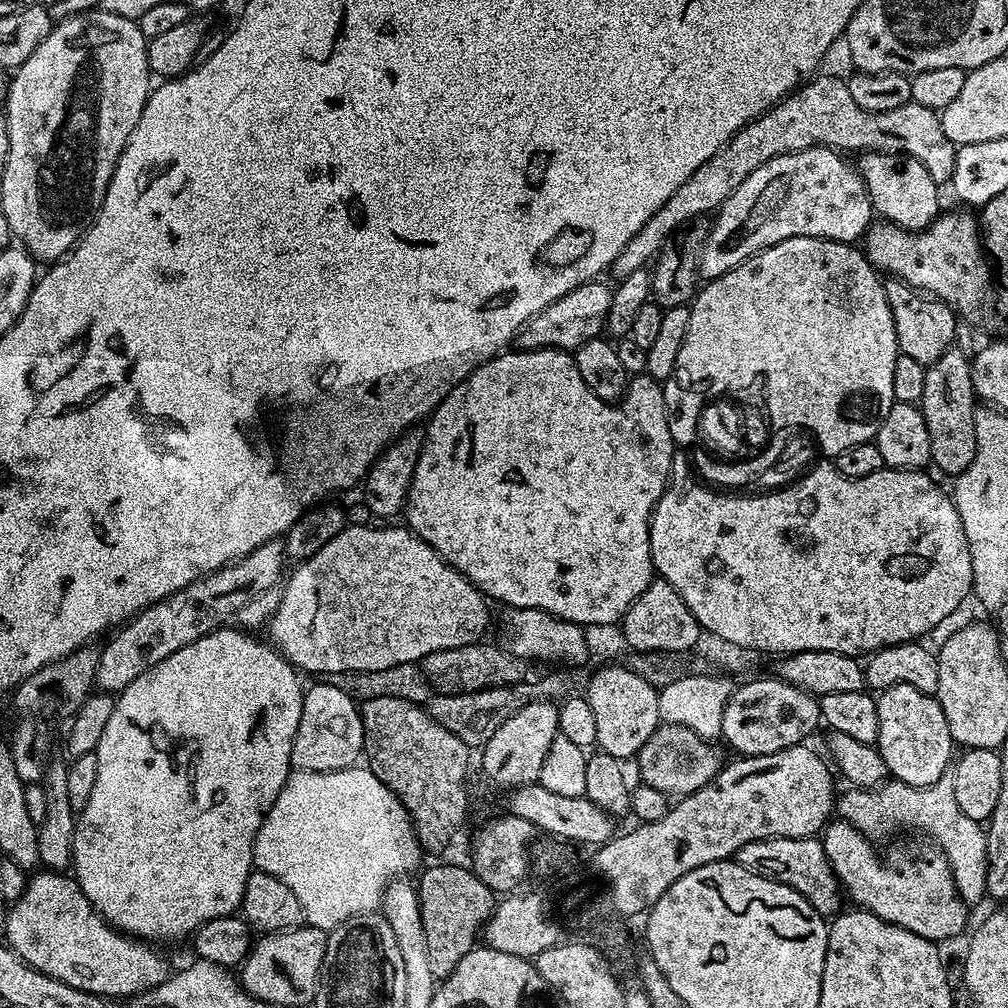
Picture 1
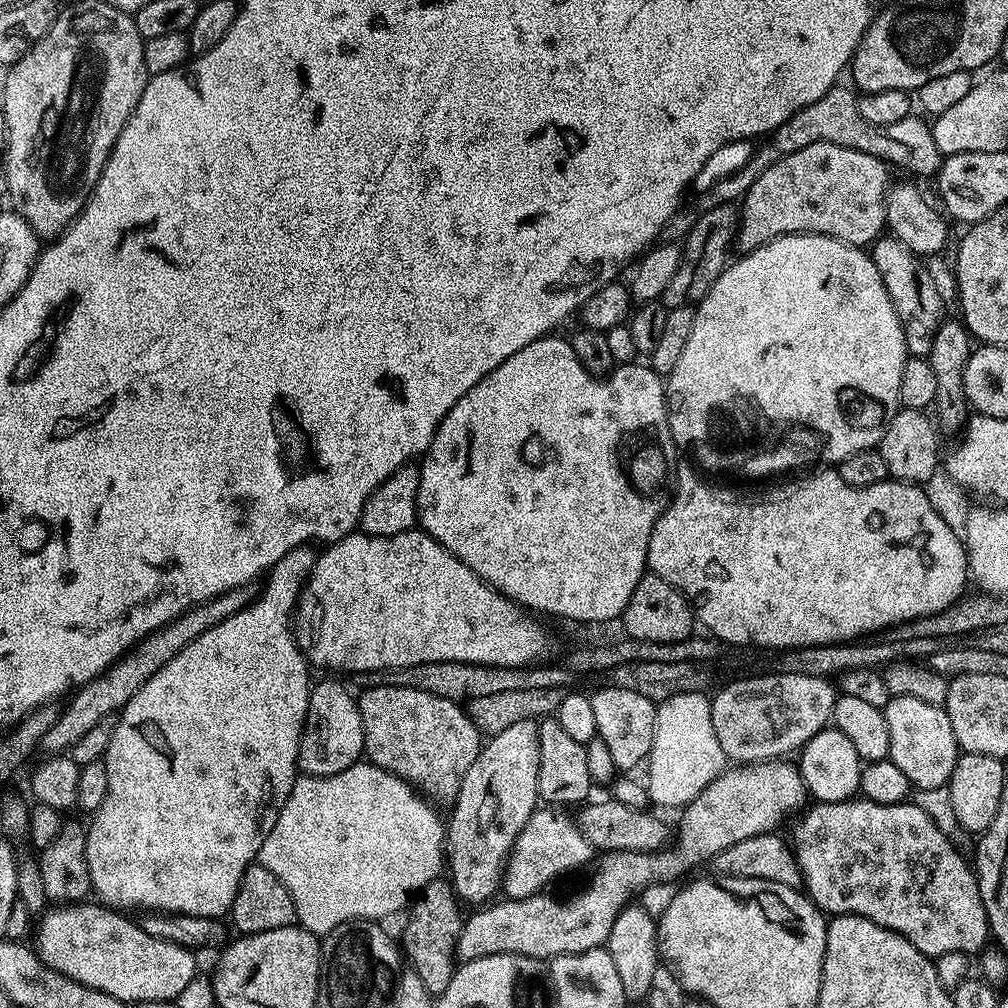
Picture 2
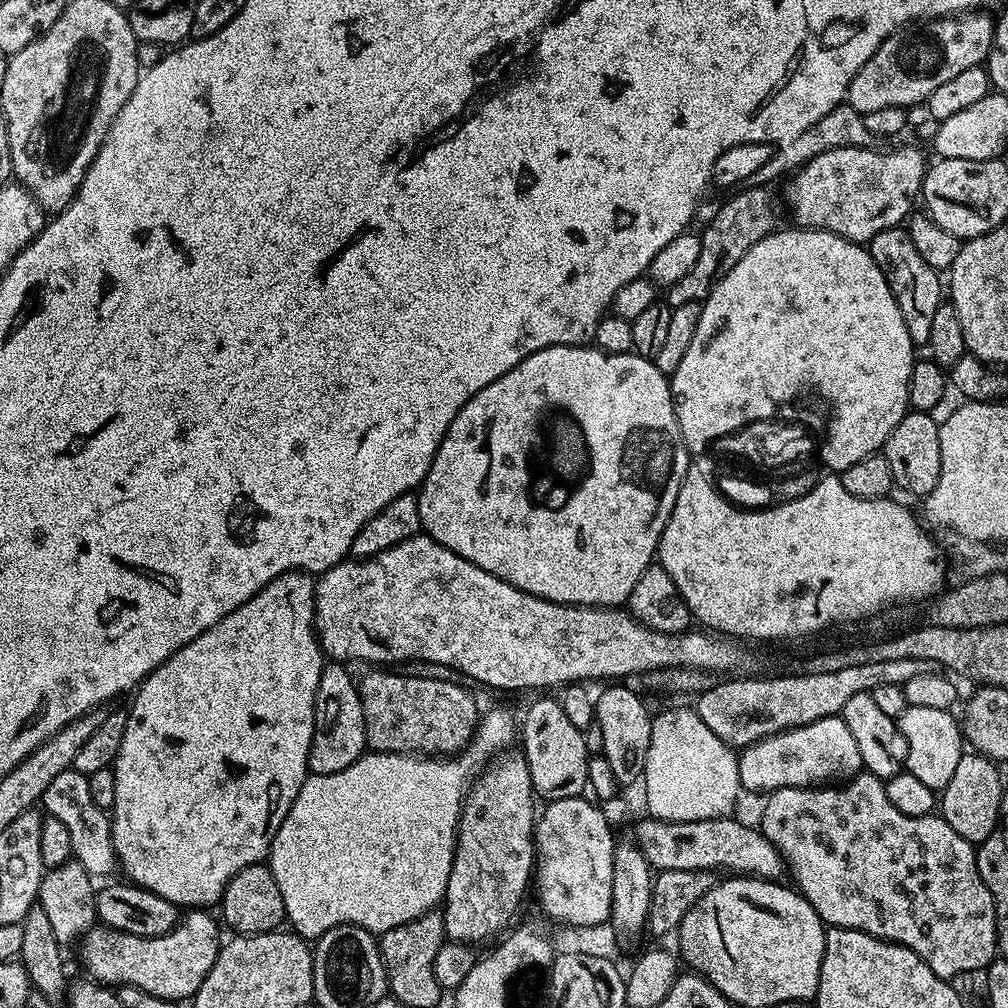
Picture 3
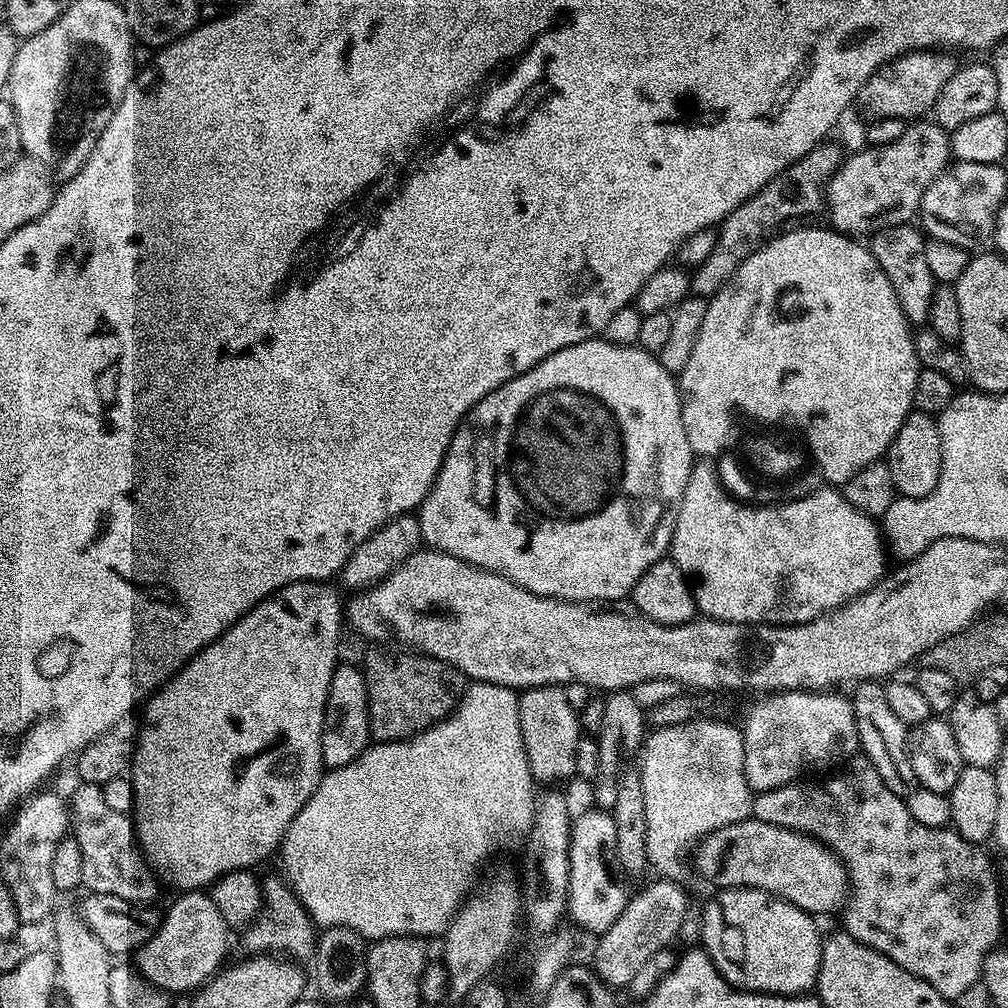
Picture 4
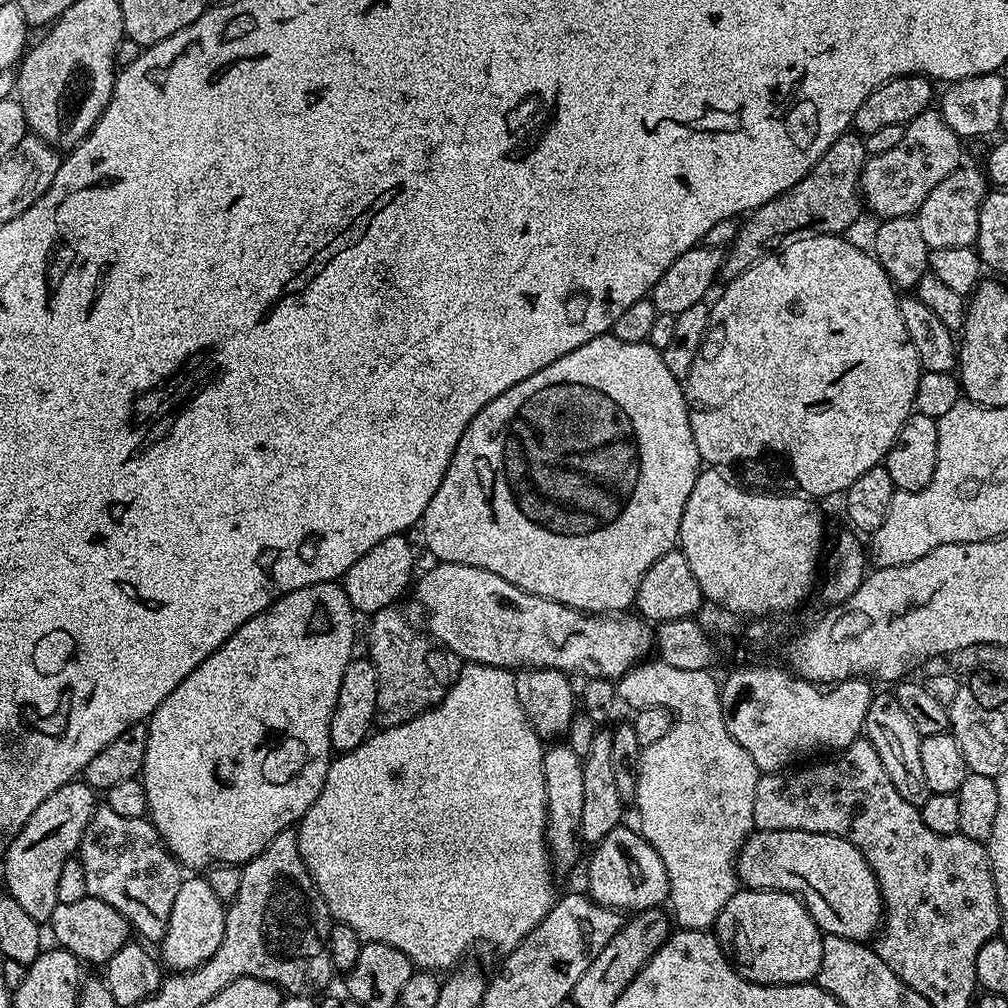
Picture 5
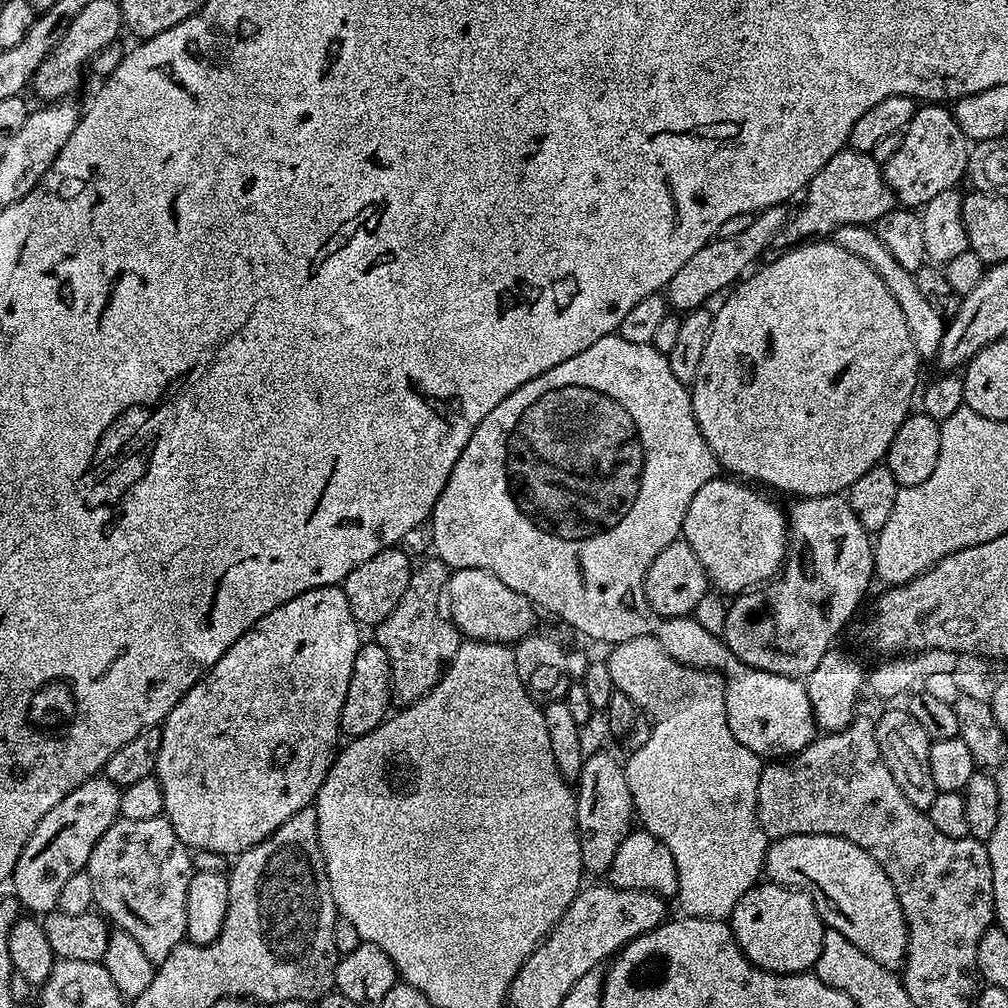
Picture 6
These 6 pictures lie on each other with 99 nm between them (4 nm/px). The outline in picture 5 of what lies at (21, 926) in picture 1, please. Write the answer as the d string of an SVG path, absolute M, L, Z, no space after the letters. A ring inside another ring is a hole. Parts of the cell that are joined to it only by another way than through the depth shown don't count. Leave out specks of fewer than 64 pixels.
M192 874L181 879L178 895L174 897L174 906L170 909L170 922L166 934L159 941L159 959L165 969L172 972L189 972L214 958L214 950L222 946L222 934L226 930L225 901L210 890L210 882L203 875Z

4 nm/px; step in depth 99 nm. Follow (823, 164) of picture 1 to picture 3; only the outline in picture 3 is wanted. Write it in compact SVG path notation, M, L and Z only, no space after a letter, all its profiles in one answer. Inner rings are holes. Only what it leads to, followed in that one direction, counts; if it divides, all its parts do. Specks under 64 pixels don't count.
M876 146L867 148L831 148L814 158L810 158L796 169L794 175L789 179L793 180L788 184L788 208L792 211L793 218L796 219L793 221L799 227L814 228L818 232L832 232L835 236L841 236L847 240L867 242L874 238L874 234L878 234L882 230L903 225L913 215L914 209L912 207L918 204L918 197L921 195L924 186L925 171L926 159L924 160L924 152L920 148L900 148L897 152L879 152Z

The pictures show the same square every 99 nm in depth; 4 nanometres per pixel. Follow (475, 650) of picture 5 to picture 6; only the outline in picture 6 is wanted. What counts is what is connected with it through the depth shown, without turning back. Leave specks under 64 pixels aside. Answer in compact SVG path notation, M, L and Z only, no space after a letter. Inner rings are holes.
M457 568L451 573L446 589L450 597L450 619L461 637L485 640L491 644L515 645L517 640L533 635L537 609L531 600L510 590L499 578L486 570Z

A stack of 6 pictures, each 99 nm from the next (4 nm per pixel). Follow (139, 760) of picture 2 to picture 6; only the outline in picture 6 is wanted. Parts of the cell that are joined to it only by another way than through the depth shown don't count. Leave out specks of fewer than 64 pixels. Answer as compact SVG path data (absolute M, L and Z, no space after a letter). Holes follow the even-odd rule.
M331 584L306 590L298 594L298 598L290 598L290 602L282 602L282 606L258 618L258 622L254 622L254 626L250 626L250 630L246 630L246 634L242 634L242 638L238 638L238 642L234 642L234 646L230 646L226 654L222 654L222 658L218 658L215 666L197 684L190 686L178 706L170 710L160 728L160 749L154 775L162 786L163 816L168 819L170 826L174 826L174 834L178 834L178 838L187 848L196 852L217 852L225 858L235 858L265 840L270 834L274 834L274 830L278 830L278 826L282 826L286 818L298 814L298 810L309 807L315 801L318 790L336 758L336 739L341 739L342 736L342 702L346 702L346 690L350 686L350 674L354 670L354 654L358 654L362 643L360 632L361 625L356 623L354 614L350 614L350 602L346 602L343 587Z

